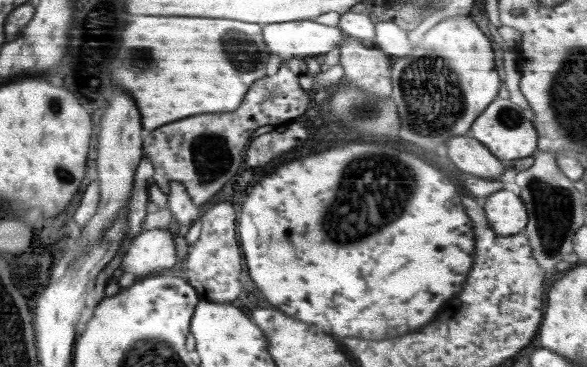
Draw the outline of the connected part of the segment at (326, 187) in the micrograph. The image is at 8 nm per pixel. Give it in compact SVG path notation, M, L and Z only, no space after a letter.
M350 143L350 145L328 149L298 161L293 160L292 163L280 167L276 173L264 177L260 183L253 183L252 190L244 197L246 201L242 199L237 209L240 215L237 237L240 239L239 245L242 247L252 281L266 295L272 307L280 309L282 313L302 323L318 325L325 334L336 335L336 337L360 337L360 339L380 341L380 339L400 337L404 333L410 333L428 325L436 317L436 311L448 299L453 299L462 291L475 258L474 228L464 209L458 185L446 179L442 169L436 168L440 168L440 165L434 165L434 161L422 161L412 153L398 151L396 147L374 145L374 143Z

